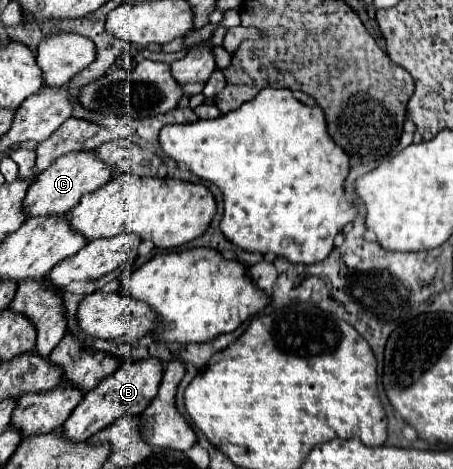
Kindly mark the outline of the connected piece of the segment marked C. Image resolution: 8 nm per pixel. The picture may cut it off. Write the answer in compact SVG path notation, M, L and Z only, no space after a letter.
M71 151L57 157L49 169L41 171L25 197L27 217L47 217L69 213L85 193L91 193L111 179L111 167L103 163L95 151Z

